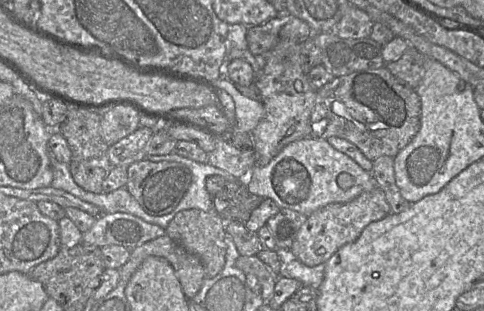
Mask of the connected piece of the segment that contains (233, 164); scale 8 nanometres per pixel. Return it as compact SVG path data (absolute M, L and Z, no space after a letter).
M216 140L216 148L208 154L208 164L234 176L247 187L255 167L255 152L239 150L229 140Z

